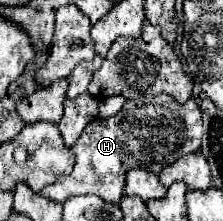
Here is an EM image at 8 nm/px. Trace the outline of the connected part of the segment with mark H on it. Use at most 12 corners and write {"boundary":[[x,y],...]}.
{"boundary":[[128,99],[76,141],[72,173],[40,195],[118,203],[126,171],[200,149],[194,99]]}

